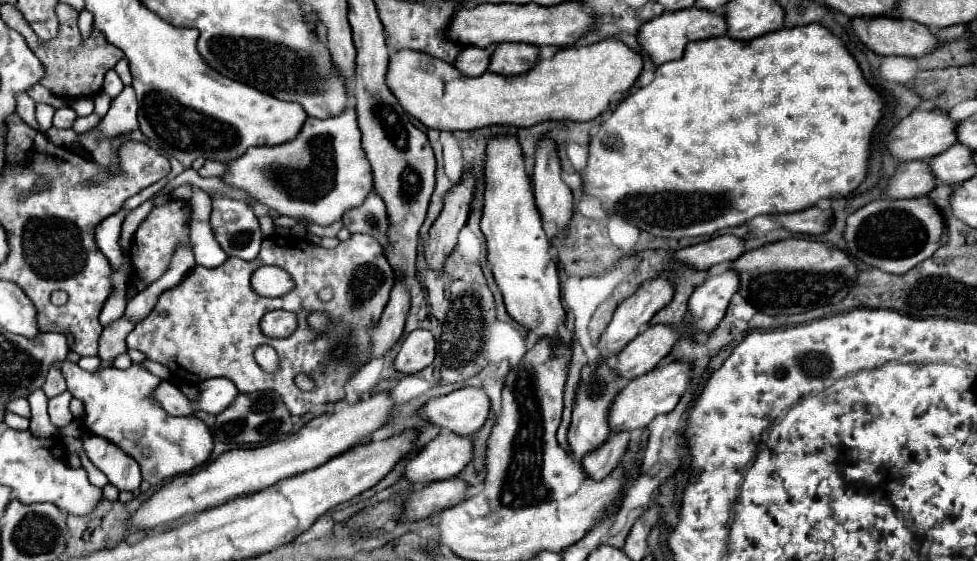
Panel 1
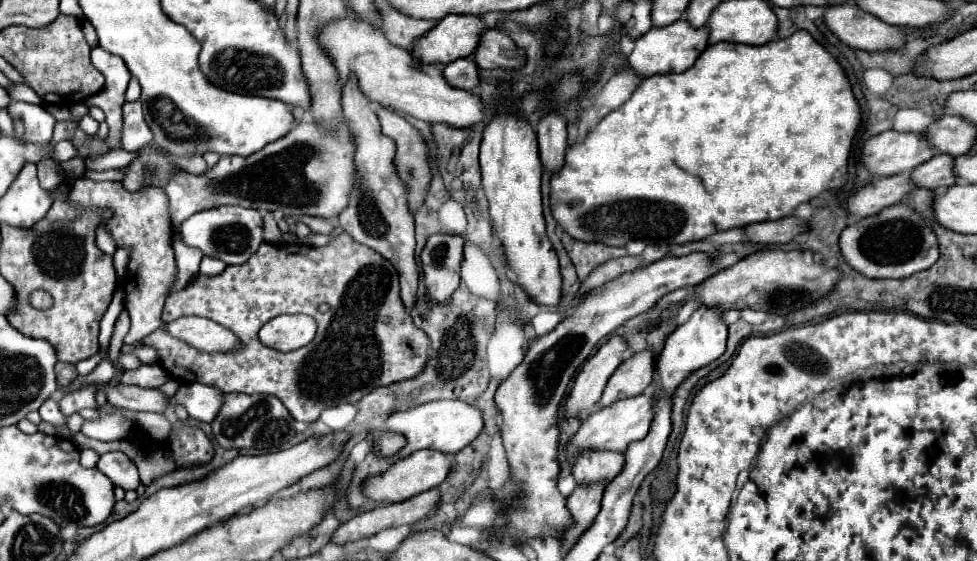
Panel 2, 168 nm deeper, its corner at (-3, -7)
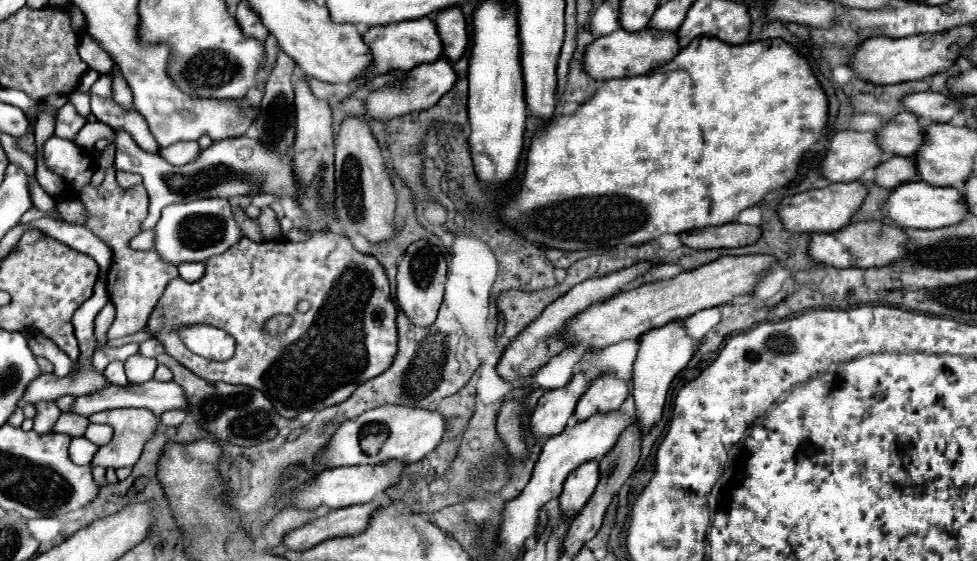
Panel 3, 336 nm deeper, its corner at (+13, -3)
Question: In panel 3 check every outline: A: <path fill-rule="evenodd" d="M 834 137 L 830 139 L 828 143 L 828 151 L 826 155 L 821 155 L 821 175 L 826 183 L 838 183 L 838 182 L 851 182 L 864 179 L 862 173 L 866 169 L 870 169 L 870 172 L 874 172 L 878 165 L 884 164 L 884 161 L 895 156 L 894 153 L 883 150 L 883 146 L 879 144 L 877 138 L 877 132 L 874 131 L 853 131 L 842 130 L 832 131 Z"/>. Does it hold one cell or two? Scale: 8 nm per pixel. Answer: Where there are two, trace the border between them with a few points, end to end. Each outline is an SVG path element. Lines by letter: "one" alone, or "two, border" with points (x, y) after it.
A: one

